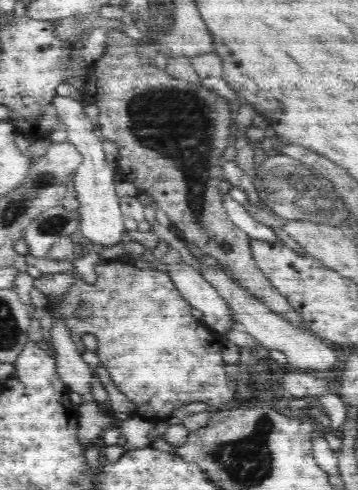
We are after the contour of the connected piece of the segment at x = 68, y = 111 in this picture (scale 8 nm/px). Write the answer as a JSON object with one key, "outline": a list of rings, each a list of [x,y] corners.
{"outline":[[[55,95],[51,102],[61,122],[66,126],[67,140],[75,145],[83,155],[83,162],[71,179],[80,205],[78,209],[80,215],[78,238],[93,244],[97,249],[115,246],[122,241],[126,230],[124,227],[126,218],[120,210],[120,202],[116,194],[115,181],[118,179],[115,174],[116,167],[113,166],[113,163],[105,161],[105,152],[101,145],[102,136],[97,132],[96,124],[85,116],[85,110],[77,102],[77,99]]]}

